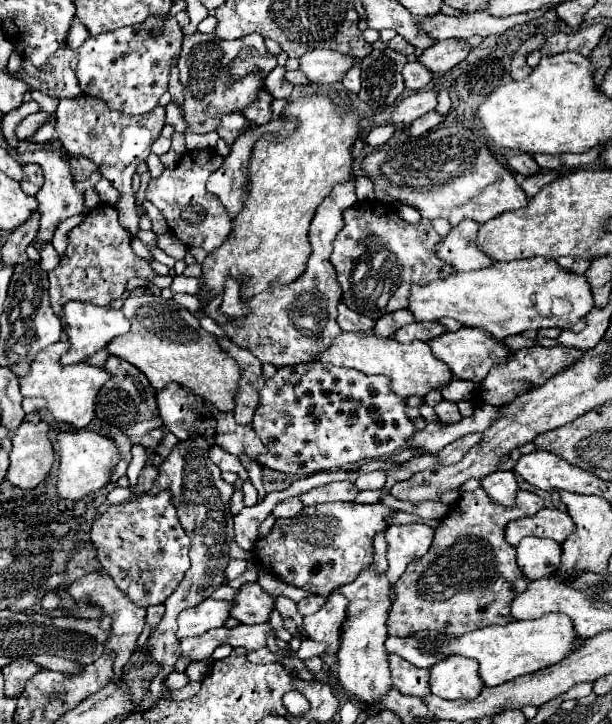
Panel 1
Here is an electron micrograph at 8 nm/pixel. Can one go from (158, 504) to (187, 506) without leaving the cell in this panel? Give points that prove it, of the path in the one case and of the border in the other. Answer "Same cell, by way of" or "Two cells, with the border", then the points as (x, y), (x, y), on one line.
Two cells, with the border (147, 493), (158, 495), (166, 490), (172, 493), (172, 502), (178, 511), (179, 519), (187, 530), (187, 535), (191, 538), (190, 561)

